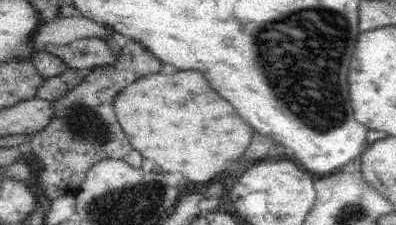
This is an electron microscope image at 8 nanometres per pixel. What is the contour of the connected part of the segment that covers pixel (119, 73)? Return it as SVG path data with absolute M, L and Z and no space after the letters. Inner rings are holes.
M130 40L120 47L112 66L91 67L90 74L70 92L51 102L54 116L48 119L46 127L34 132L25 146L25 151L40 162L30 166L36 178L36 188L49 201L60 196L74 195L85 179L85 172L102 159L123 160L134 168L140 167L142 157L134 151L114 113L114 98L132 84L136 78L158 74L160 62L139 42Z

